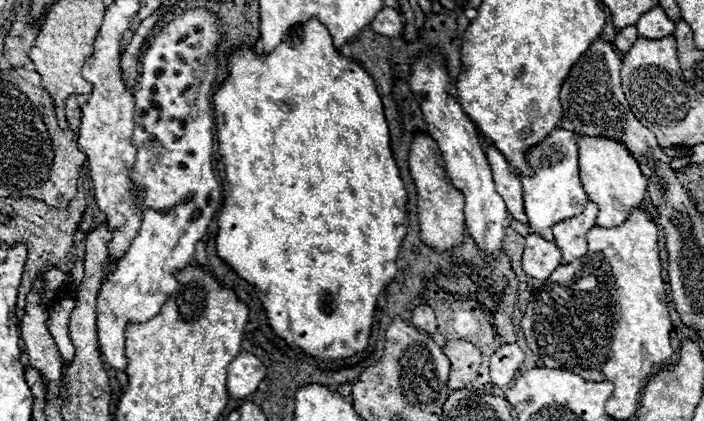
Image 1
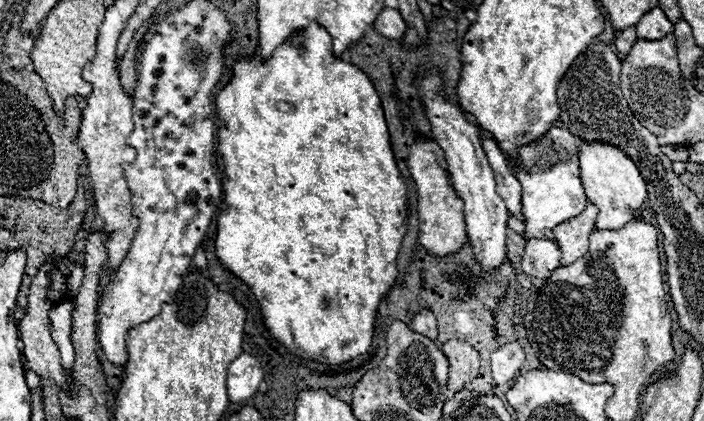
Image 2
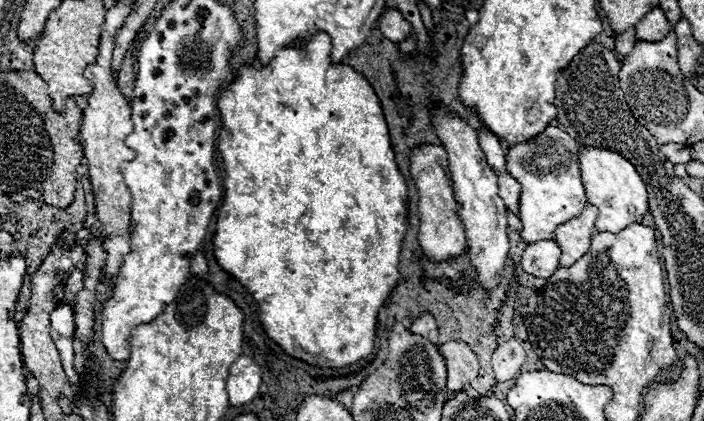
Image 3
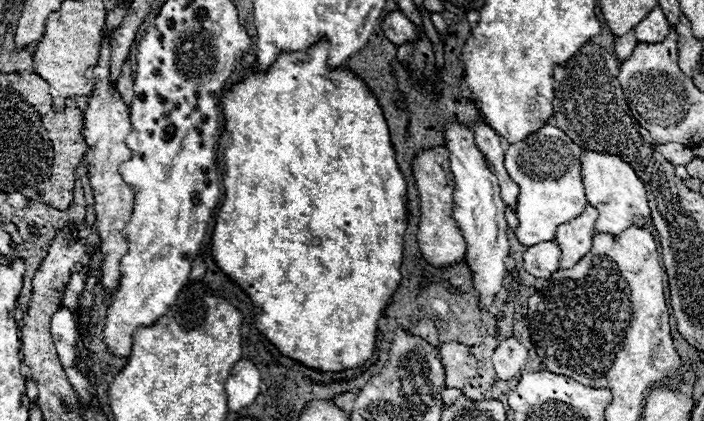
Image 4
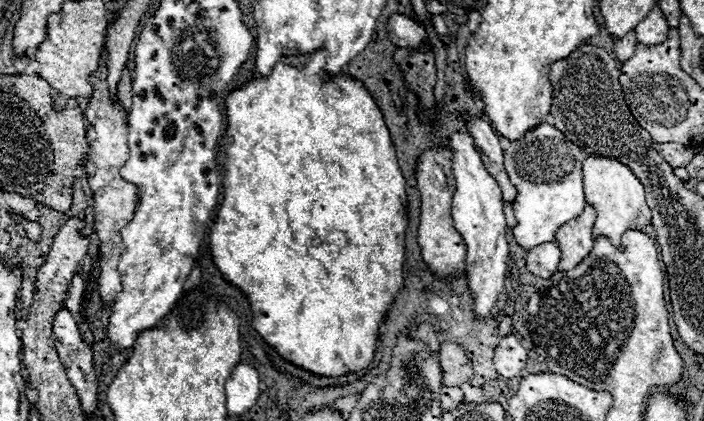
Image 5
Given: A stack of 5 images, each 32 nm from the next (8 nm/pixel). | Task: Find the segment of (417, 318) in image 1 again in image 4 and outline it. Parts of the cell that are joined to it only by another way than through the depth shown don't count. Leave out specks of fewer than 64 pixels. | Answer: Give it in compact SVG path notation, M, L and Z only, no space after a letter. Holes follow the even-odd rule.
M422 318L420 322L416 322L410 328L410 332L414 336L424 336L424 340L428 340L432 346L440 346L440 342L438 342L438 330L436 330L432 318Z

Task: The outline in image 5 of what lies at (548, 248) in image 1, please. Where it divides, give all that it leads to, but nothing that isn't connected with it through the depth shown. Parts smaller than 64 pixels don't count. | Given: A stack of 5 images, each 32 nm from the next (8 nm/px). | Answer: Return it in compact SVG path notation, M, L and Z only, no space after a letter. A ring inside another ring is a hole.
M554 242L540 244L526 252L526 268L540 278L550 278L558 270L560 248Z

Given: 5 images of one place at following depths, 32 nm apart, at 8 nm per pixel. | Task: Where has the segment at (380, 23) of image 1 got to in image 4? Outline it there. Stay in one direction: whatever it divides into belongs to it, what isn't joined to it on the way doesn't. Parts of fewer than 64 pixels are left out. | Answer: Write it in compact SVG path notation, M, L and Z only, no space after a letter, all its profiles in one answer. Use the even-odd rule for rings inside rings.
M400 10L390 12L390 14L382 20L382 30L384 30L386 38L392 40L392 42L398 44L398 46L404 44L404 42L416 40L416 36L418 36L414 24L412 24Z

